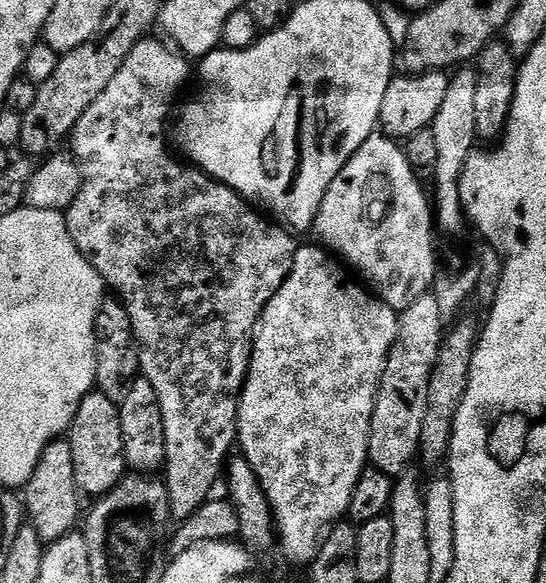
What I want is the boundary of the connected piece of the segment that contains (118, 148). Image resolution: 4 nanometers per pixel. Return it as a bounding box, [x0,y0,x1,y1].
[64,36,298,523]

